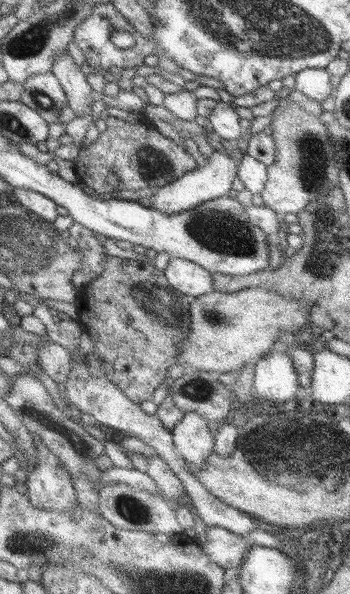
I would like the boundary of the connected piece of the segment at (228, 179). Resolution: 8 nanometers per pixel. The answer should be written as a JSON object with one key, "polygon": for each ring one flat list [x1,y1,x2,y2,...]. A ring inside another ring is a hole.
{"polygon":[[232,145,234,151,232,156,218,150,210,156,208,163,205,166,199,167,190,173,184,175,178,181,167,185,166,187,159,188,157,193,150,198,153,207,158,211,167,212,168,215,178,215,191,209,196,209,199,205,207,201,214,201,228,195,233,194,234,181,239,177,238,163,236,158,243,157]]}

